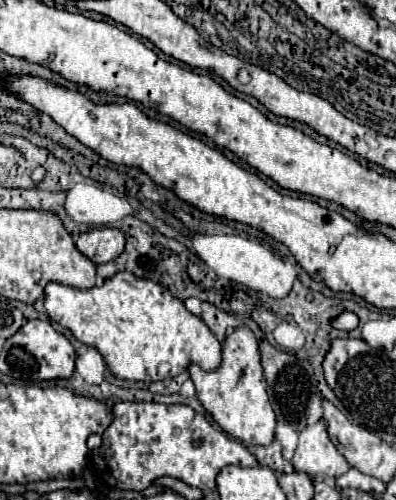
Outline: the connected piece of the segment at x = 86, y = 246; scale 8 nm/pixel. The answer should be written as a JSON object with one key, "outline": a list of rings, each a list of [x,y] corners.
{"outline":[[[91,228],[77,238],[77,250],[93,264],[107,264],[115,260],[125,246],[123,232],[117,228]]]}

